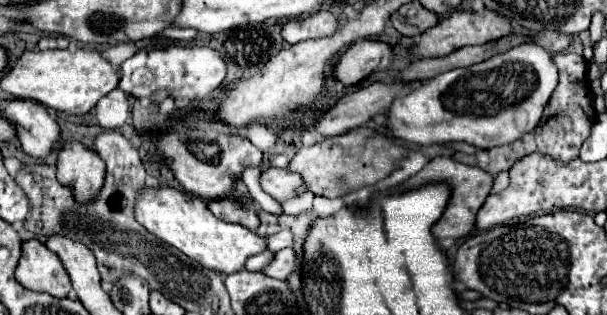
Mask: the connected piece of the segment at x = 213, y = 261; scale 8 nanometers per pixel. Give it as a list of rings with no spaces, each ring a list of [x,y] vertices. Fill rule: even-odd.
[[[159,187],[145,191],[137,197],[135,205],[135,219],[155,237],[169,243],[171,247],[179,249],[187,257],[201,263],[205,269],[213,269],[217,273],[237,273],[245,267],[247,259],[265,251],[265,237],[245,229],[237,223],[225,223],[217,219],[207,205],[193,193],[181,193],[173,187]]]

